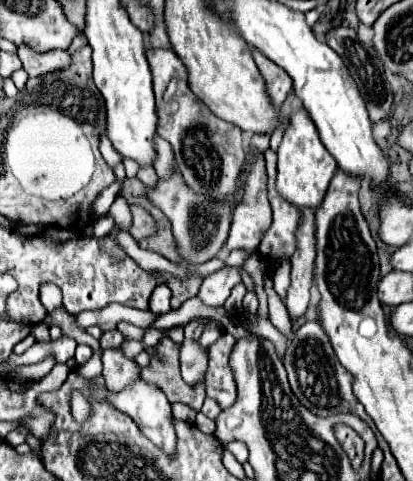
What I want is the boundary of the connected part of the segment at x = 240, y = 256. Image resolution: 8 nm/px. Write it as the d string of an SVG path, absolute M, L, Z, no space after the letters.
M233 250L229 256L227 256L227 260L225 260L225 264L229 264L229 266L243 266L243 262L251 256L251 254L255 254L257 250Z

